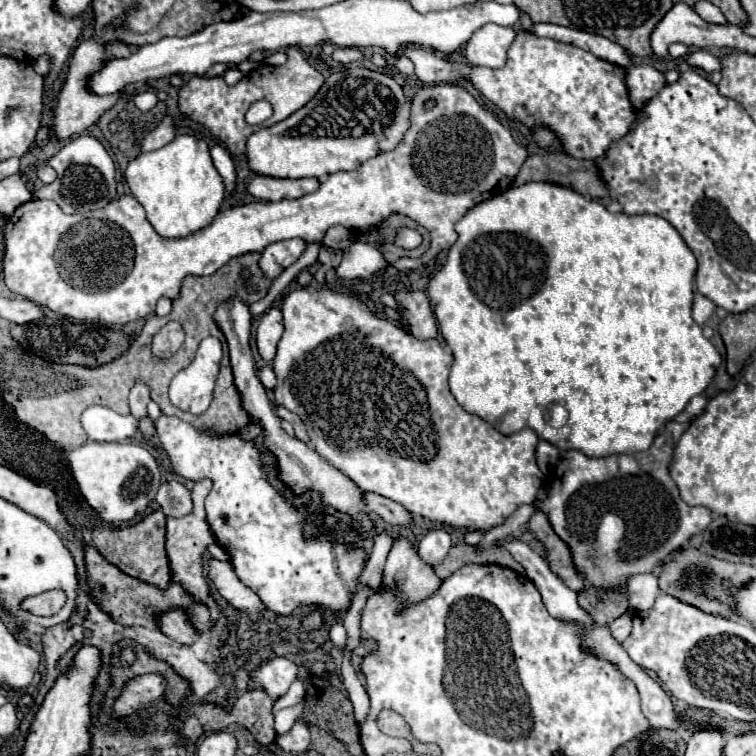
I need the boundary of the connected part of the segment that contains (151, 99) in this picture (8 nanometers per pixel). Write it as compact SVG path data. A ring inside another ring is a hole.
M143 91L143 93L135 95L133 101L135 101L135 105L137 105L141 111L149 111L149 109L153 109L153 107L157 105L159 99L157 99L157 95L151 91Z

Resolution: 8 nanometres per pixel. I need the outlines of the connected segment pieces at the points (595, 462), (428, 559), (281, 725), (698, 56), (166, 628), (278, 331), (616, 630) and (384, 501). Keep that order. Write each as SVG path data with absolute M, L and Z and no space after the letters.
M669 423L663 433L655 437L655 443L641 453L629 455L607 455L607 457L587 457L579 451L563 451L561 461L553 473L553 481L547 483L547 497L535 501L535 509L547 513L551 527L559 539L571 549L571 559L577 573L587 585L595 585L599 591L627 593L627 579L639 573L655 573L659 565L675 551L685 547L693 535L703 533L711 523L711 511L707 507L691 507L681 501L675 483L669 477L667 465L671 463L673 445L685 425L677 427Z
M431 529L423 535L423 539L417 545L419 555L423 557L425 563L429 563L431 567L437 565L439 561L443 561L443 557L447 555L451 547L451 537L445 529Z
M303 703L297 705L297 707L289 707L289 709L277 711L277 713L275 713L275 733L277 733L277 735L289 733L289 729L291 729L295 717L301 713L301 709L303 709Z
M695 49L695 51L691 51L689 55L685 55L685 61L687 61L687 65L697 67L697 69L703 69L705 73L713 73L713 71L721 69L719 57L711 55L709 51L703 51L703 49Z
M181 609L177 611L169 611L165 615L161 615L161 631L181 643L191 643L199 637L199 633L187 623L187 617Z
M273 307L261 315L261 321L257 327L257 349L263 361L267 363L273 361L281 335L283 335L283 317L281 317L281 311Z
M623 613L621 617L617 617L617 619L609 625L609 629L611 629L611 635L615 637L615 641L623 643L623 641L629 637L629 633L631 633L631 615L629 615L629 613Z
M363 493L363 503L365 503L367 511L377 513L381 519L385 519L391 525L407 525L407 523L413 521L411 513L403 505L391 501L391 499L383 497L383 495Z

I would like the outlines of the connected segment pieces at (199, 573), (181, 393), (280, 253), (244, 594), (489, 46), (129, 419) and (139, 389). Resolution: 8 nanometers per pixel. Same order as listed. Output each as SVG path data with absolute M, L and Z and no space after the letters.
M201 479L201 481L195 481L193 483L193 489L191 489L191 499L193 502L192 511L181 517L181 519L167 519L167 557L171 561L171 573L173 573L173 581L175 583L181 583L197 601L205 603L207 607L213 605L213 597L209 595L209 585L205 583L205 577L203 577L203 567L201 567L201 555L205 553L207 545L215 541L209 525L207 525L207 519L205 519L204 501L207 497L207 493L211 491L213 483L209 479Z
M207 337L199 343L193 363L179 371L169 387L169 399L183 411L203 413L211 399L223 357L222 343Z
M287 239L287 241L277 241L265 247L261 259L259 259L259 269L267 279L277 279L283 269L287 269L291 263L297 261L297 257L305 251L305 241L303 239Z
M209 559L209 579L213 581L213 585L219 591L219 595L233 609L239 609L239 611L247 613L251 621L259 621L259 617L265 611L265 605L261 603L261 599L249 587L245 587L237 579L231 563Z
M495 23L483 25L467 41L465 57L471 65L499 69L505 65L507 49L513 43L513 39L515 39L513 27L501 27Z
M91 405L81 413L81 425L91 441L123 441L137 433L133 415L119 415L109 407Z
M137 381L129 393L129 405L131 405L131 413L141 419L147 415L147 403L149 403L149 389L143 381Z

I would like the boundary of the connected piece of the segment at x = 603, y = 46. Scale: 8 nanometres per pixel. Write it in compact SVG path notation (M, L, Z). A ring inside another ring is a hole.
M535 23L531 27L531 31L539 37L549 37L549 39L591 51L593 55L597 55L599 59L605 59L609 63L615 63L621 67L633 65L633 57L619 43L615 43L603 35L587 33L581 29L569 29L569 27L561 27L561 25L551 25L551 23Z

